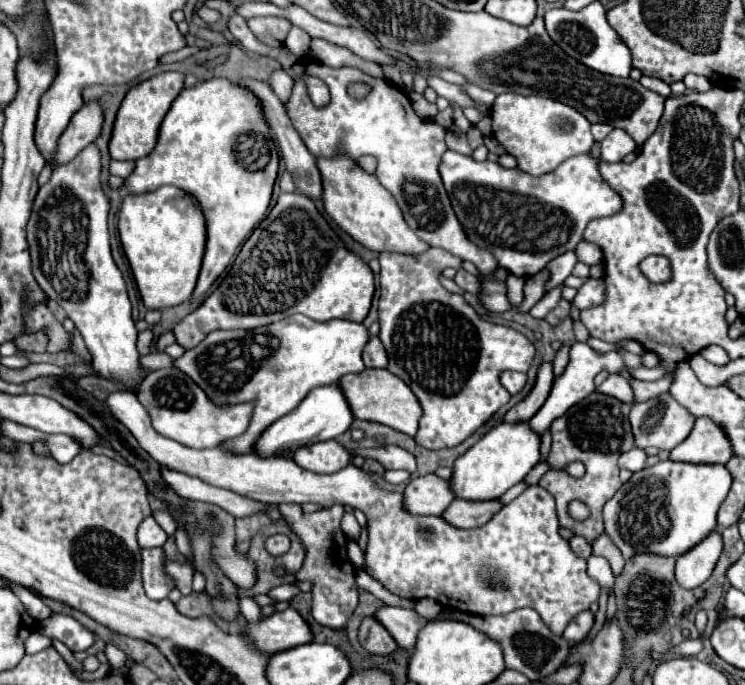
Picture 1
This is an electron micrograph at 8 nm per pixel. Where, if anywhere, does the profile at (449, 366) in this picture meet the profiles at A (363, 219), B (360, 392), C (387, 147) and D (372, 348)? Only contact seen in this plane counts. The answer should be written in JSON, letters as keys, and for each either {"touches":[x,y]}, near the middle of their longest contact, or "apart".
{"A":{"touches":[404,254]},"B":{"touches":[413,395]},"C":{"touches":[444,249]},"D":{"touches":[384,350]}}

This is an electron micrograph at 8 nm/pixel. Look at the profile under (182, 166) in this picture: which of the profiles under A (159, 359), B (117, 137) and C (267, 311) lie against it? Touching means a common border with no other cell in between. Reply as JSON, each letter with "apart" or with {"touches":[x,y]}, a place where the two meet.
{"A":"apart","B":{"touches":[159,126]},"C":{"touches":[245,241]}}

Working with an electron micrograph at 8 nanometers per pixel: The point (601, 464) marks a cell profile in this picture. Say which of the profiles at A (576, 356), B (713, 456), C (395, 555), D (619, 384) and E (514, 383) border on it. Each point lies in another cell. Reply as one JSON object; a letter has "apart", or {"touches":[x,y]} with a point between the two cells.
{"A":{"touches":[569,408]},"B":"apart","C":{"touches":[554,502]},"D":{"touches":[613,398]},"E":"apart"}

